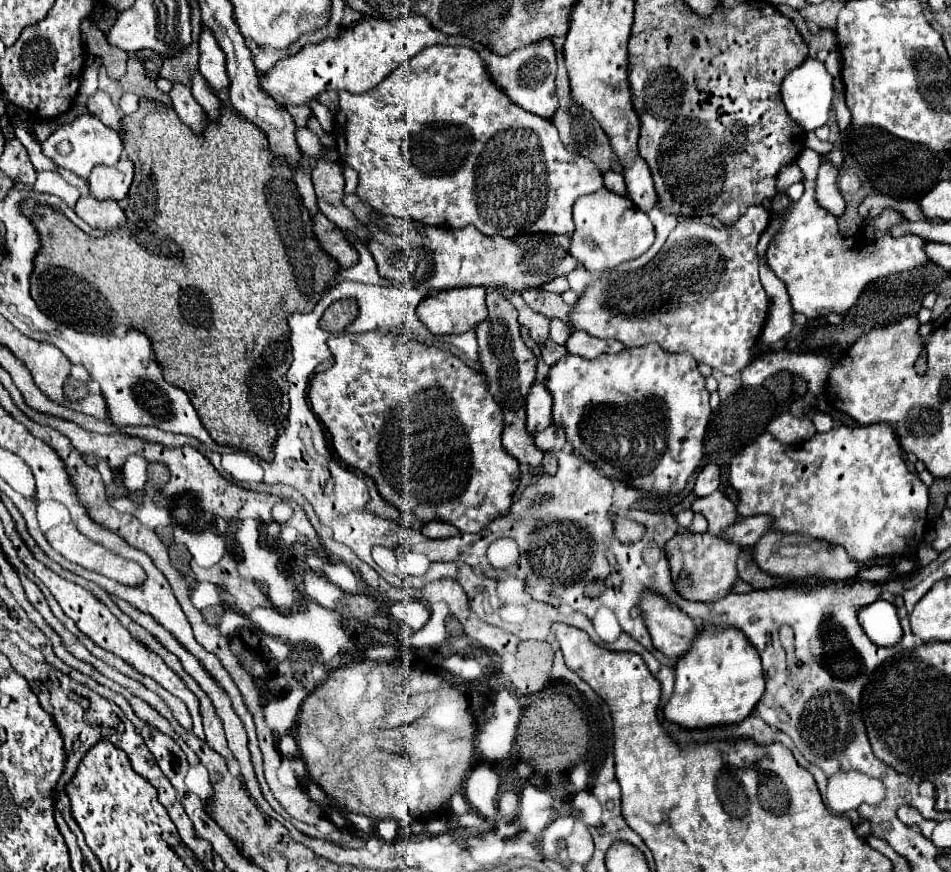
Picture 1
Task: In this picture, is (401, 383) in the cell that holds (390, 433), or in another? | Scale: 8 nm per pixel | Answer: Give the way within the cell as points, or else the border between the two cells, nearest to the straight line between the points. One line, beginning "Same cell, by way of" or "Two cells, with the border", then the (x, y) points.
Same cell, by way of (398, 407)

